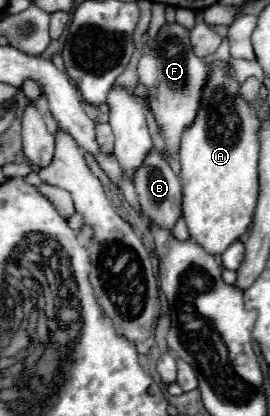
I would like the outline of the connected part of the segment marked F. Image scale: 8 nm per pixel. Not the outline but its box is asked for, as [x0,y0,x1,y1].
[138,23,210,157]

